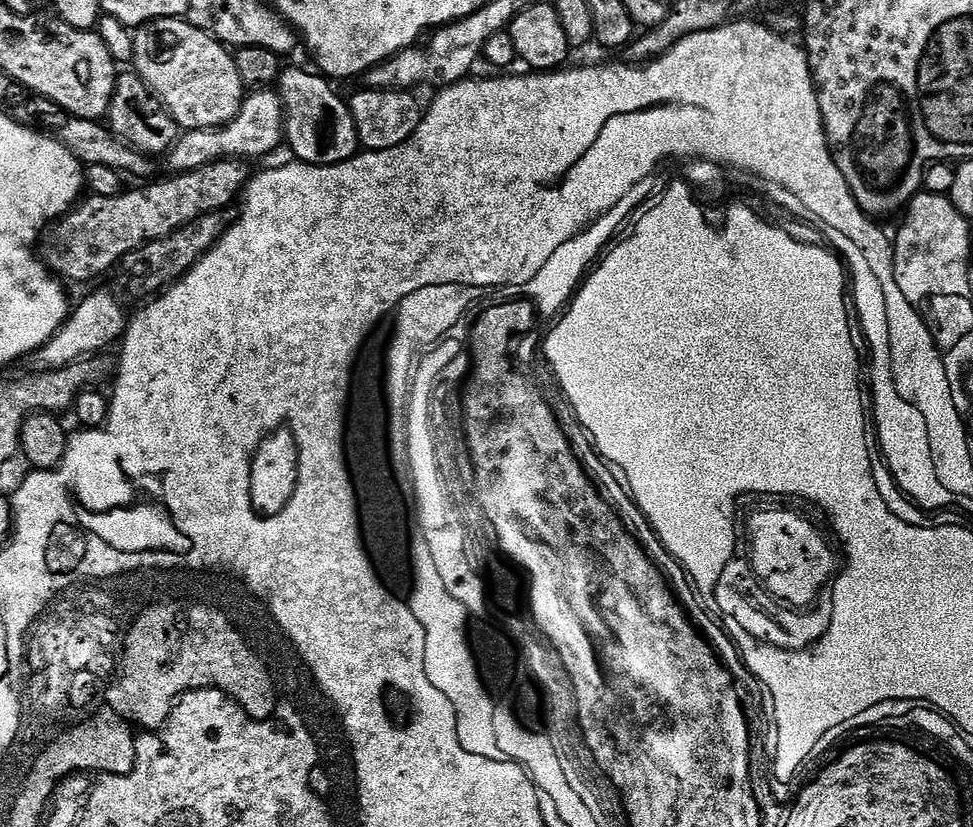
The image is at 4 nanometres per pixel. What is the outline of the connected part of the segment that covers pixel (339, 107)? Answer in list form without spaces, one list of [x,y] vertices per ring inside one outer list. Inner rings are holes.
[[[285,67],[280,73],[278,95],[284,108],[284,140],[292,147],[296,155],[293,157],[299,163],[318,166],[341,164],[357,155],[361,147],[352,109],[349,101],[345,97],[343,100],[323,75],[312,72],[304,68]]]

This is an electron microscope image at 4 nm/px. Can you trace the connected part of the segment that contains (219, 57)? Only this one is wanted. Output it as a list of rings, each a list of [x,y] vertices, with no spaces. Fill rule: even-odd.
[[[162,18],[135,29],[132,64],[164,103],[181,129],[221,128],[235,118],[244,104],[246,90],[238,78],[235,55],[216,37],[185,20]]]

